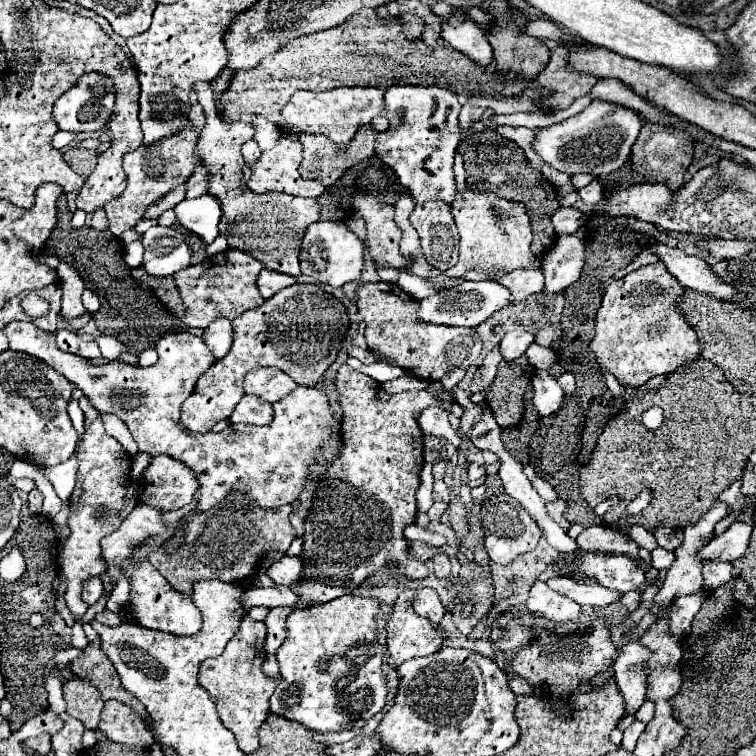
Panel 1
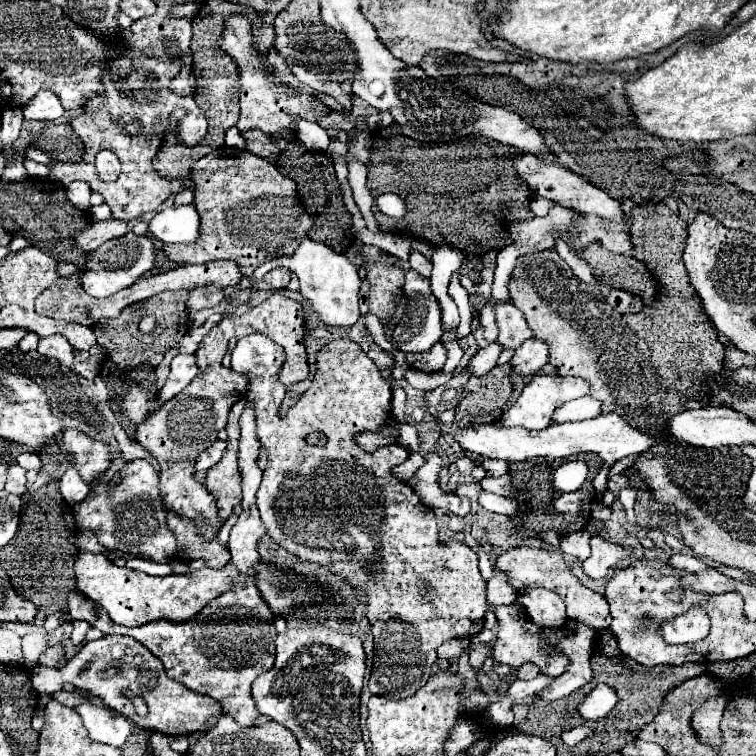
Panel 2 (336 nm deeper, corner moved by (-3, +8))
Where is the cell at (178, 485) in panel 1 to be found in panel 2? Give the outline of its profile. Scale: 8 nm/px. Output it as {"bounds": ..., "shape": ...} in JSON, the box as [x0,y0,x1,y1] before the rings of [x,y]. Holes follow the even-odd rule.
{"bounds":[75,460,177,562],"shape":[[[133,460],[115,474],[103,474],[103,478],[89,484],[91,492],[81,504],[75,506],[75,520],[79,530],[95,532],[99,544],[107,552],[131,554],[151,562],[171,562],[177,544],[175,534],[165,524],[165,510],[157,484],[157,470],[147,460]],[[111,478],[121,478],[121,482],[113,486]]]}

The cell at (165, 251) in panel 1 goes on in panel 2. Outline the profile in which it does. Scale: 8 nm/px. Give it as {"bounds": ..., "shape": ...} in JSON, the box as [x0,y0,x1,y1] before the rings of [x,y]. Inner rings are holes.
{"bounds":[81,232,155,298],"shape":[[[127,232],[121,238],[115,238],[111,242],[105,242],[97,250],[91,252],[85,270],[81,274],[81,288],[95,298],[107,298],[127,286],[131,286],[137,278],[141,278],[145,272],[153,268],[153,256],[155,246],[153,240],[147,236],[135,236],[133,232]]]}

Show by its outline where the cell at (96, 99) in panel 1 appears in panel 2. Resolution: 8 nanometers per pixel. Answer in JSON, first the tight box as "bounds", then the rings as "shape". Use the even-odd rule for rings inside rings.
{"bounds":[23,90,65,120],"shape":[[[39,90],[23,108],[25,120],[57,120],[65,114],[59,98],[47,90]]]}

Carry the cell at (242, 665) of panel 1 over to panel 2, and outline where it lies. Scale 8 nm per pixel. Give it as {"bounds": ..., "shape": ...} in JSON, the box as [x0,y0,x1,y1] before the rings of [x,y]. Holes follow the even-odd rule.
{"bounds":[69,404,277,726],"shape":[[[251,404],[245,406],[239,424],[241,424],[239,470],[243,474],[243,480],[241,480],[241,484],[243,484],[243,500],[241,500],[243,512],[239,514],[235,526],[231,528],[231,538],[229,538],[229,552],[231,552],[229,564],[239,570],[239,578],[237,578],[237,582],[233,582],[231,592],[219,594],[213,602],[209,602],[209,606],[205,606],[199,612],[199,616],[189,618],[187,622],[157,620],[157,622],[151,622],[151,624],[145,624],[145,626],[137,626],[137,628],[123,628],[123,626],[117,626],[105,614],[105,610],[99,604],[95,604],[93,600],[85,598],[81,592],[71,592],[69,594],[69,614],[75,620],[89,622],[93,628],[99,628],[103,634],[125,634],[125,636],[131,636],[131,638],[139,640],[147,650],[151,650],[151,654],[155,654],[163,662],[165,672],[167,672],[169,678],[185,684],[193,692],[207,694],[207,696],[219,700],[221,706],[225,708],[225,712],[231,714],[237,720],[237,724],[241,724],[241,726],[255,726],[257,724],[257,718],[259,718],[259,712],[257,712],[257,708],[253,704],[253,698],[251,698],[251,682],[259,674],[271,670],[271,666],[275,662],[275,636],[277,636],[277,630],[273,626],[273,614],[271,614],[269,606],[265,604],[265,600],[261,600],[259,590],[253,584],[253,578],[255,578],[253,564],[259,560],[257,542],[265,534],[265,526],[263,526],[263,522],[259,518],[259,510],[257,510],[257,504],[255,504],[255,494],[259,490],[259,484],[261,484],[261,478],[263,478],[263,470],[257,466],[257,456],[259,456],[259,450],[261,450],[261,442],[259,442],[259,438],[255,434],[255,412],[253,412]]]}

